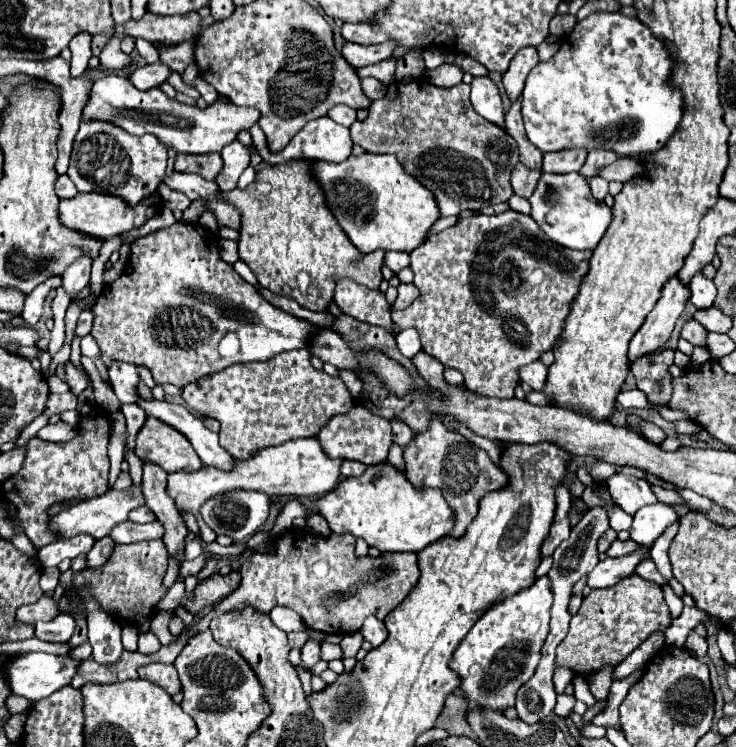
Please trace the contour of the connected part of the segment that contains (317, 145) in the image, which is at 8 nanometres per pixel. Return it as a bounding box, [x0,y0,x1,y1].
[250,116,351,164]

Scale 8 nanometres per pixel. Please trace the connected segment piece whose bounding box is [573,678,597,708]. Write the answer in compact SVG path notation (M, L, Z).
M575 678L573 686L575 686L575 696L577 696L577 700L585 702L585 704L587 704L587 708L591 708L591 706L597 702L597 700L593 698L593 694L589 692L589 686L587 686L587 682L585 682L585 680L577 680L577 678Z

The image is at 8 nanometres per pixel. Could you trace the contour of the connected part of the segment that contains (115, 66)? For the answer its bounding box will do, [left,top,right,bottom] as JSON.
[99,36,133,70]

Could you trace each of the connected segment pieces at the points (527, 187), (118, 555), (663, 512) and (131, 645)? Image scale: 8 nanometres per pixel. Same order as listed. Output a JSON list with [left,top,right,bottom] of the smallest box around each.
[[511,164,541,198],[59,540,167,624],[629,502,679,544],[121,625,139,652]]

